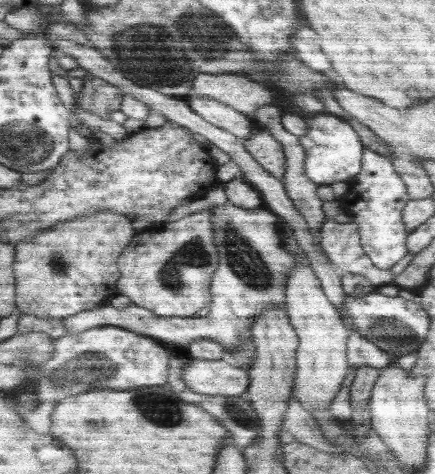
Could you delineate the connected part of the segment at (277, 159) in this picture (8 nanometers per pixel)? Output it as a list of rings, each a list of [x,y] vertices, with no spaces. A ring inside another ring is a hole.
[[[261,129],[243,141],[244,149],[269,174],[281,180],[286,169],[286,156],[282,144],[269,131]]]

